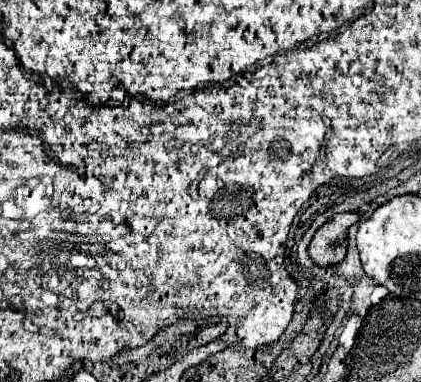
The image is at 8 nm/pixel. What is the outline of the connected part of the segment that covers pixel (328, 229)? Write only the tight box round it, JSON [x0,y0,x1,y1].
[308,213,360,267]

